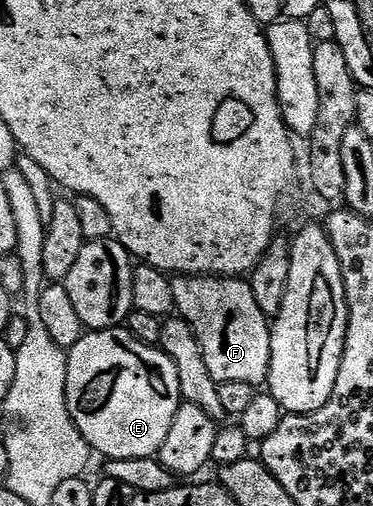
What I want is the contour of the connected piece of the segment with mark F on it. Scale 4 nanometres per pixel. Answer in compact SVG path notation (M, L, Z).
M176 280L171 285L179 317L190 324L212 379L225 386L263 387L268 381L270 368L272 326L262 308L258 308L258 300L251 285L244 280Z

